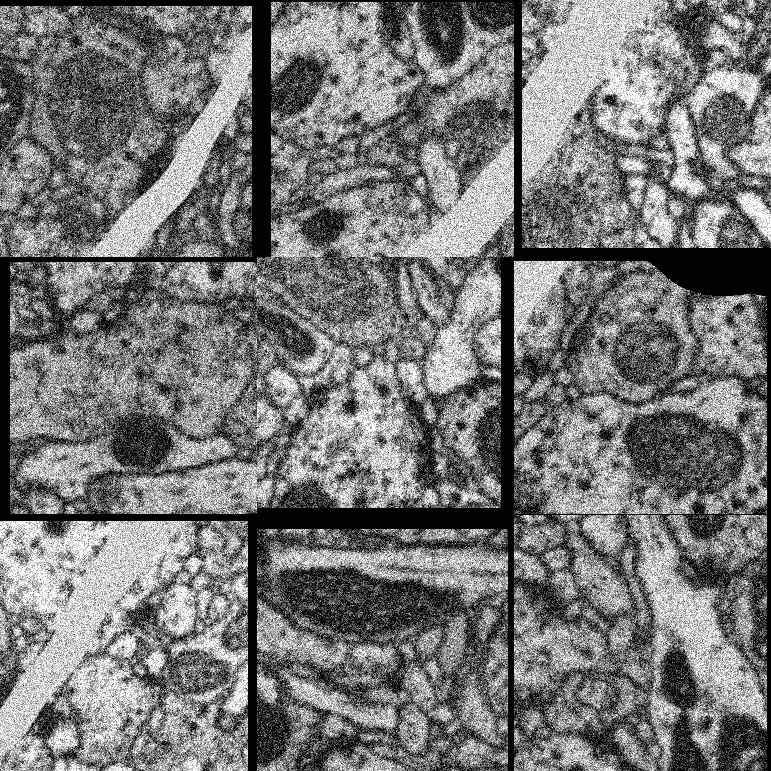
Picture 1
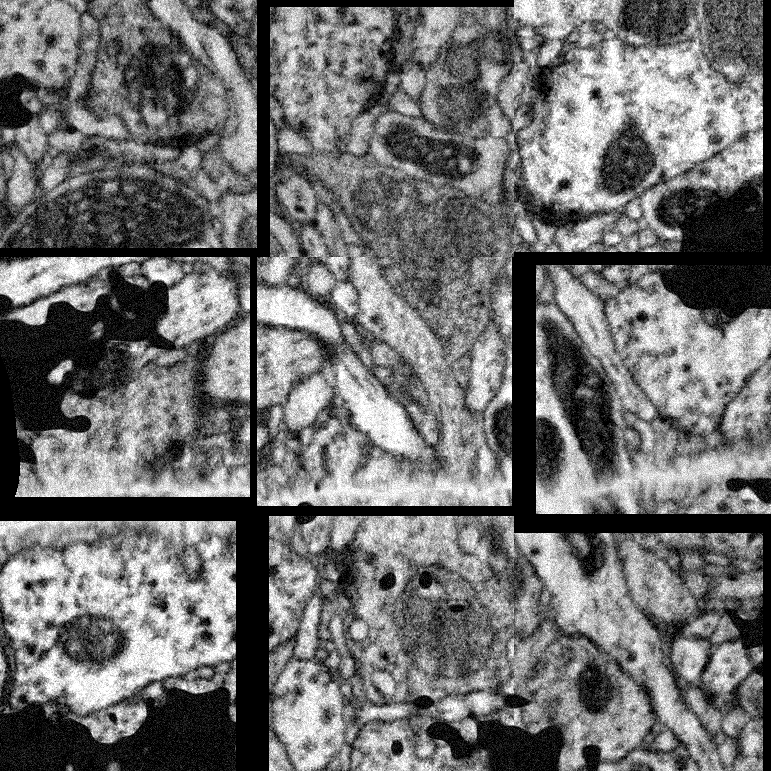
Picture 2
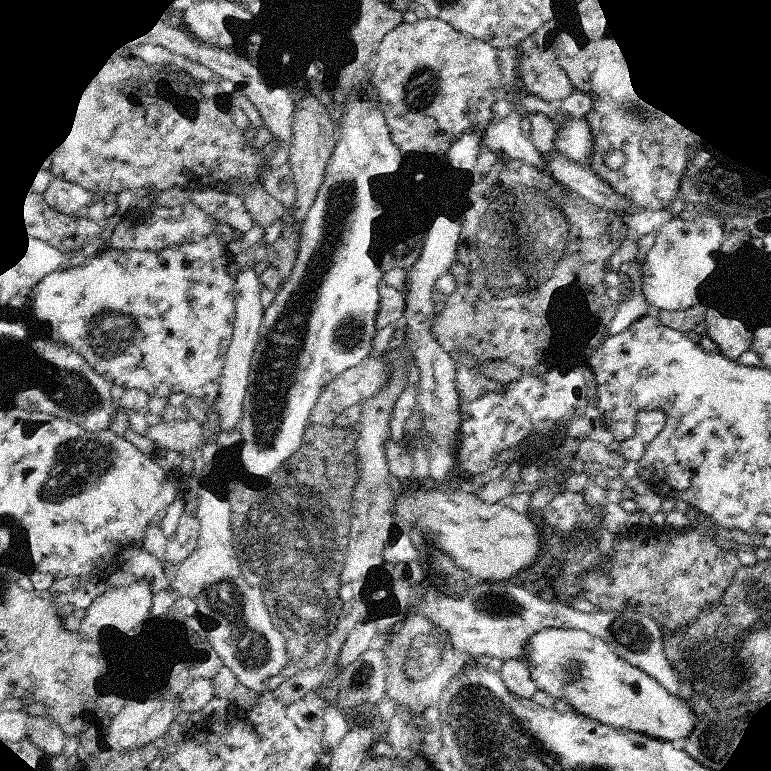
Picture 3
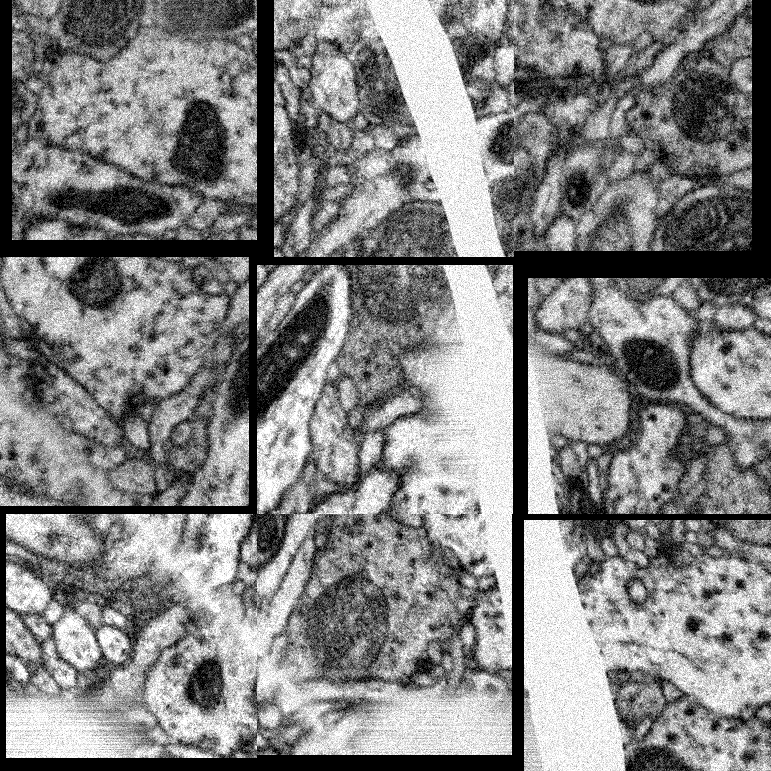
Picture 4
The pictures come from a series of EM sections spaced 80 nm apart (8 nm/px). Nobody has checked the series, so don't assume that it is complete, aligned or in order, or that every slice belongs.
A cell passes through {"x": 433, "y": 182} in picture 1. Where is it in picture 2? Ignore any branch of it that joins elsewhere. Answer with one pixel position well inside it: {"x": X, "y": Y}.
{"x": 584, "y": 311}

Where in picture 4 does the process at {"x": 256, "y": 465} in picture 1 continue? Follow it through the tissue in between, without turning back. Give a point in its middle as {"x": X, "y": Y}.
{"x": 747, "y": 373}

